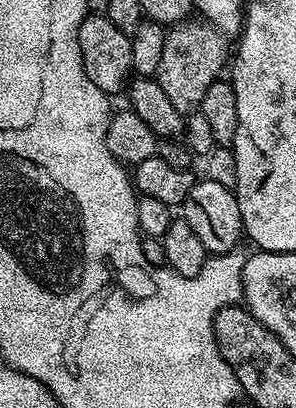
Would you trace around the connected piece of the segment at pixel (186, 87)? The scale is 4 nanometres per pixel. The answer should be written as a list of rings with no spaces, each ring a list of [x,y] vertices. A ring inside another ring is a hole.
[[[187,20],[167,29],[164,40],[164,53],[160,55],[160,68],[156,80],[164,88],[164,96],[172,100],[172,108],[183,112],[194,112],[204,100],[204,92],[223,77],[222,69],[227,69],[227,35],[211,26],[205,20]]]

